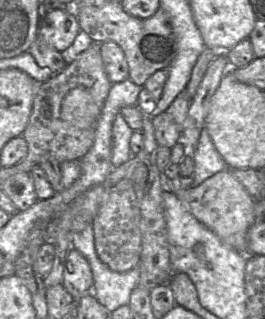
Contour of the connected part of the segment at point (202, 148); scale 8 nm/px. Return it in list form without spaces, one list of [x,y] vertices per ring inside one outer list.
[[[205,128],[202,129],[198,144],[191,154],[195,163],[192,188],[199,186],[218,172],[229,169]]]

